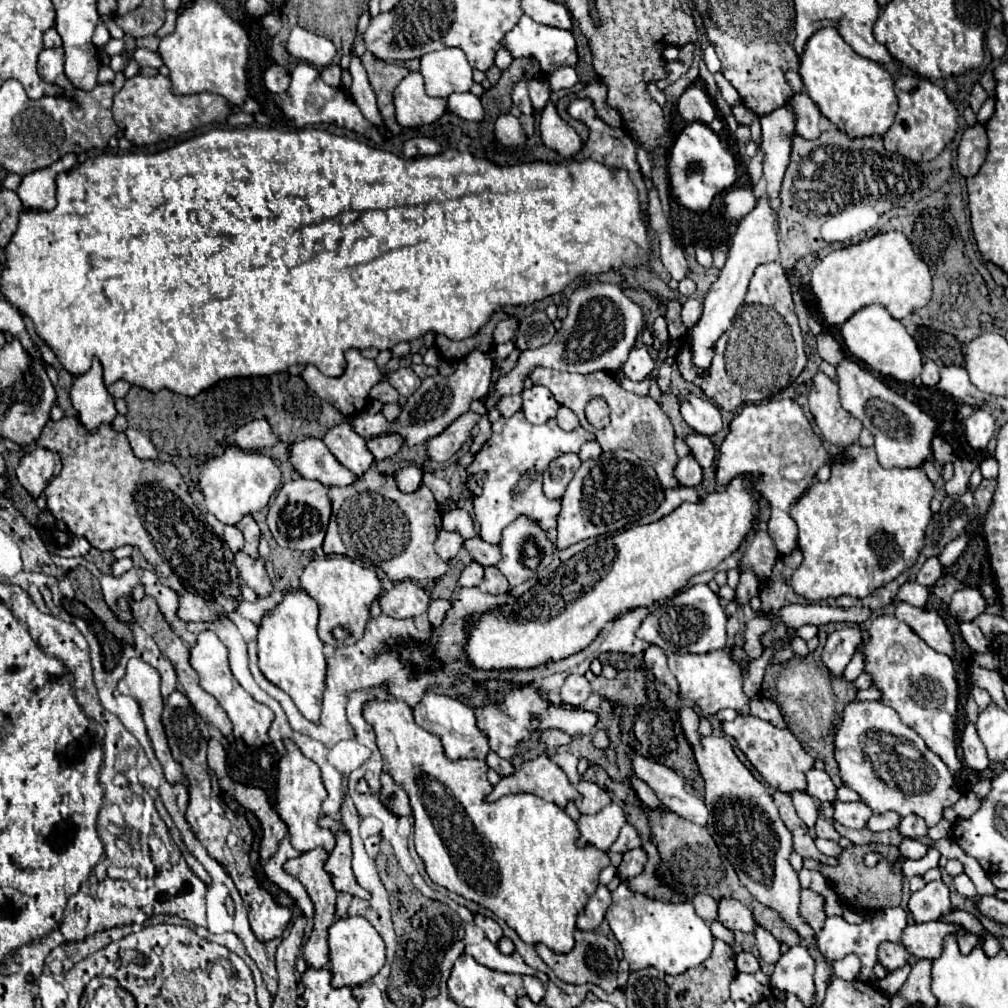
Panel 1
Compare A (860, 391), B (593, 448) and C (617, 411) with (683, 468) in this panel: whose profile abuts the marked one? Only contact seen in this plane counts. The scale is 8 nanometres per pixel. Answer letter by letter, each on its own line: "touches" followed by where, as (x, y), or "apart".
A: apart
B: apart
C: touches (674, 473)

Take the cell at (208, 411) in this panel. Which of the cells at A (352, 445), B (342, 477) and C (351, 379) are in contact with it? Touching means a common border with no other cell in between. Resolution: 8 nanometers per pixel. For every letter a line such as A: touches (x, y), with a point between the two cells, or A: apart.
A: touches (336, 425)
B: touches (306, 438)
C: touches (324, 399)

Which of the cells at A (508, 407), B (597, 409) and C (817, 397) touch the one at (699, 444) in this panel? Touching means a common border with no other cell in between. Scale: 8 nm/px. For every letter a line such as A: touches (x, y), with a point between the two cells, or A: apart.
A: apart
B: apart
C: apart

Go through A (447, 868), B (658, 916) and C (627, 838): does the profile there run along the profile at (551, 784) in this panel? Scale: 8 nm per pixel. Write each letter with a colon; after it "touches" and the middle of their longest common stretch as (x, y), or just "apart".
A: touches (523, 792)
B: apart
C: apart

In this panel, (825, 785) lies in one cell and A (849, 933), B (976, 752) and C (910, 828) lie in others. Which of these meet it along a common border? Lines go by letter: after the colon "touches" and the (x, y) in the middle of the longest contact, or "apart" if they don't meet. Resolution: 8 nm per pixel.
A: apart
B: apart
C: apart

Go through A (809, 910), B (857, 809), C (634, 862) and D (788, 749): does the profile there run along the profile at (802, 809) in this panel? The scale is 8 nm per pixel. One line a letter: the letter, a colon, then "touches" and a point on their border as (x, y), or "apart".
A: apart
B: apart
C: apart
D: touches (798, 790)

